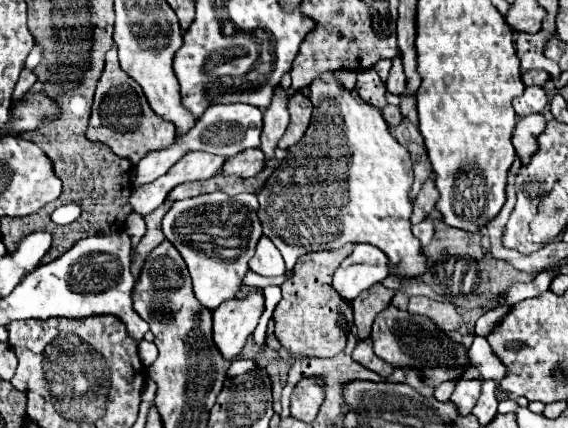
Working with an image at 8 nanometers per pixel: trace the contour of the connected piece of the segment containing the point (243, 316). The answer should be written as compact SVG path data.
M248 293L244 299L222 303L212 315L212 339L224 359L234 359L242 353L246 339L254 333L264 311L264 297Z

